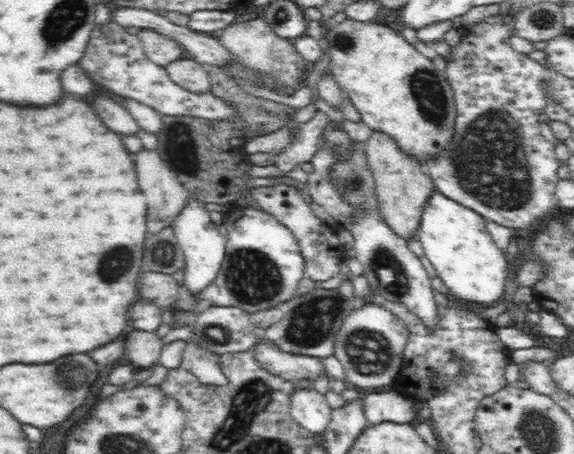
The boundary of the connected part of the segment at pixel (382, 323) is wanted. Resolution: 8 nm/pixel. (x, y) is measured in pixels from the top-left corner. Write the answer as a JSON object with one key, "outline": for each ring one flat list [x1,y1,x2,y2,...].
{"outline":[[368,302,350,311,333,339,333,355,341,363,346,381,360,388,382,387,395,382,403,367,409,333,404,320,382,305]]}

